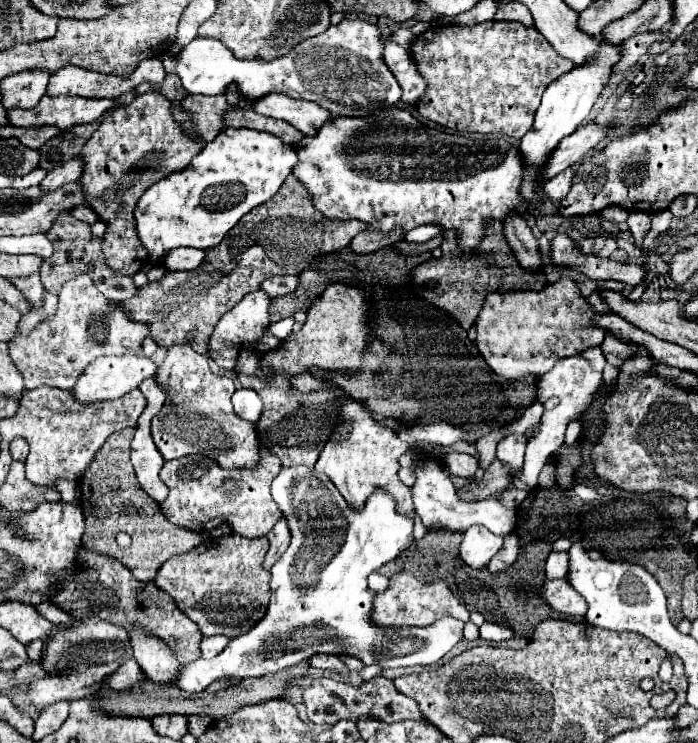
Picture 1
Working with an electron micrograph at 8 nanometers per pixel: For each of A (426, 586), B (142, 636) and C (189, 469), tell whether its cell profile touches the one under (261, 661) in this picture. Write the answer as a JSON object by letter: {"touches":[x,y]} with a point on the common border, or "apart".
{"A":{"touches":[408,625]},"B":{"touches":[175,674]},"C":{"touches":[271,494]}}

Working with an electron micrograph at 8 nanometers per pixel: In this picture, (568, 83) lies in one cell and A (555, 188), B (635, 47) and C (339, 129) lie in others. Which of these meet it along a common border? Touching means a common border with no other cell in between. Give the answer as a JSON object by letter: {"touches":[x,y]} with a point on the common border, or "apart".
{"A":{"touches":[543,190]},"B":{"touches":[616,60]},"C":{"touches":[521,176]}}

